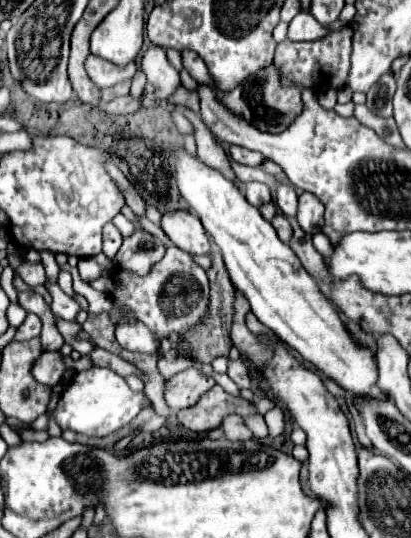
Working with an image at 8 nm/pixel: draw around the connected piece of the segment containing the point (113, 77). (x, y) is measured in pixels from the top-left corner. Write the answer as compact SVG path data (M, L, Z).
M91 54L85 60L85 72L99 88L109 88L109 86L115 86L117 82L133 78L137 68L135 68L135 64L129 64L127 68L117 68L115 64Z

